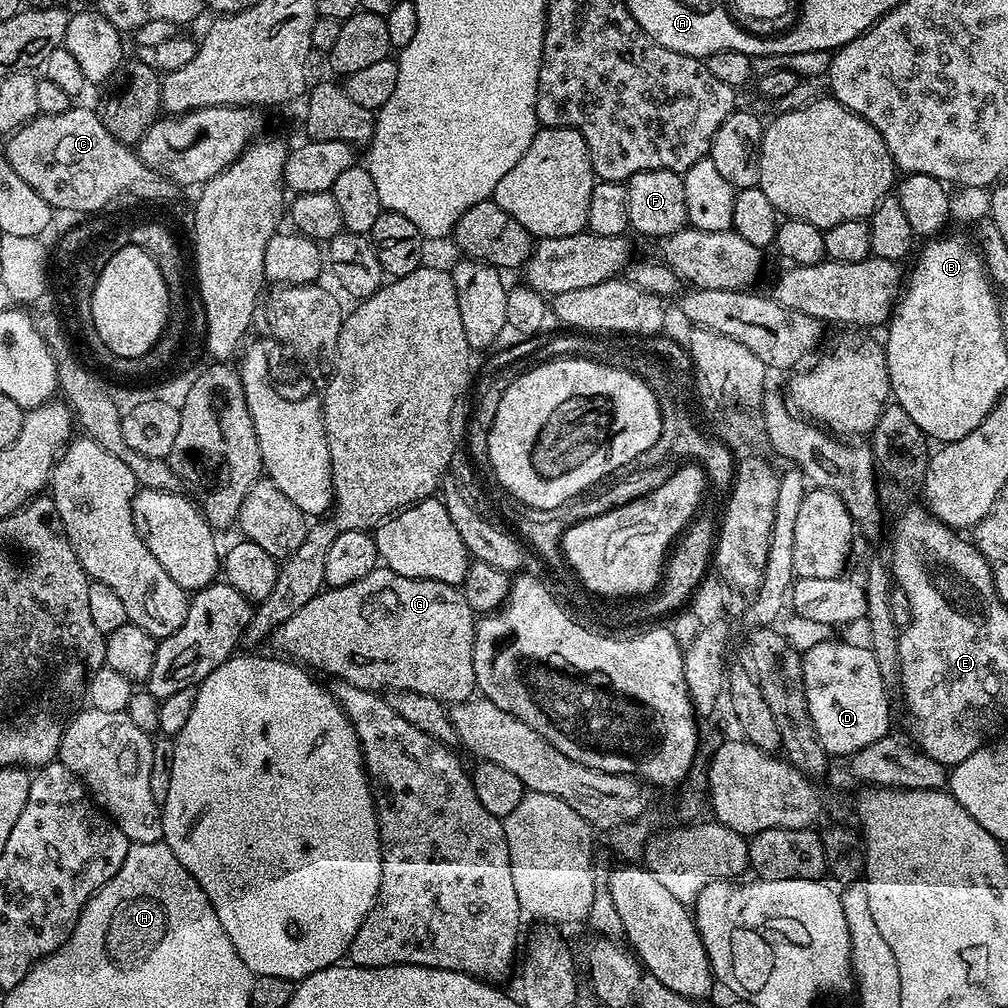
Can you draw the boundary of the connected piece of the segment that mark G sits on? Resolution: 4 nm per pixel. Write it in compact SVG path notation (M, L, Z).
M378 566L366 574L366 578L350 586L325 587L320 595L310 598L302 610L286 618L286 622L282 622L272 633L270 640L293 661L312 670L321 668L329 672L329 677L345 680L367 692L380 694L385 689L414 691L451 706L473 699L477 691L472 657L476 622L472 607L457 585L406 578L394 570Z

